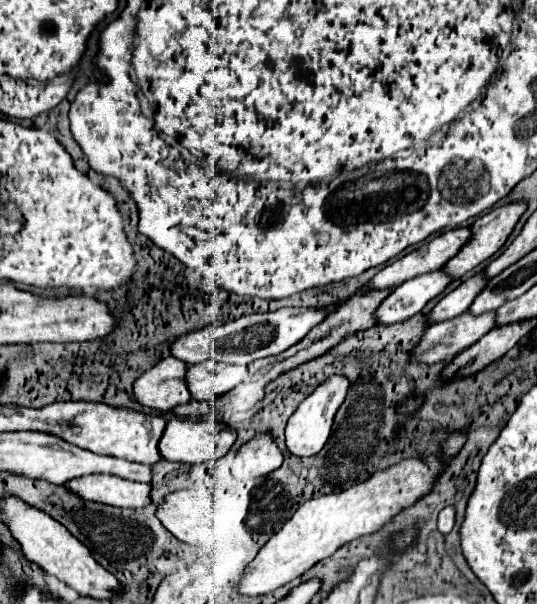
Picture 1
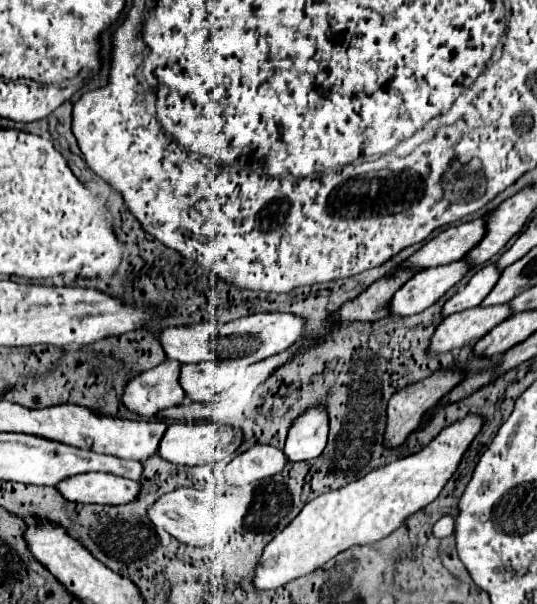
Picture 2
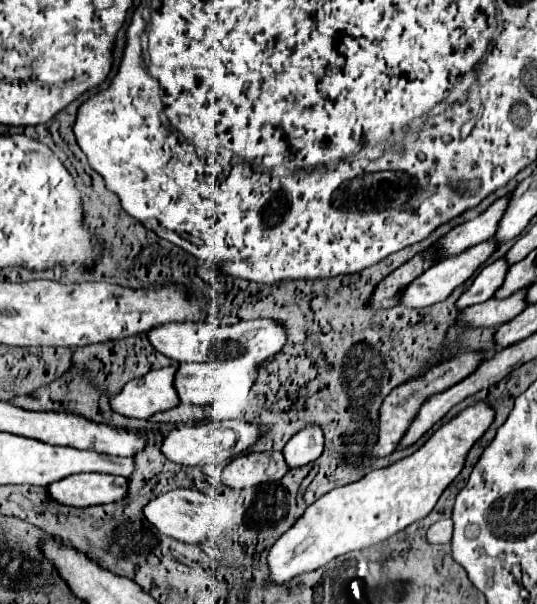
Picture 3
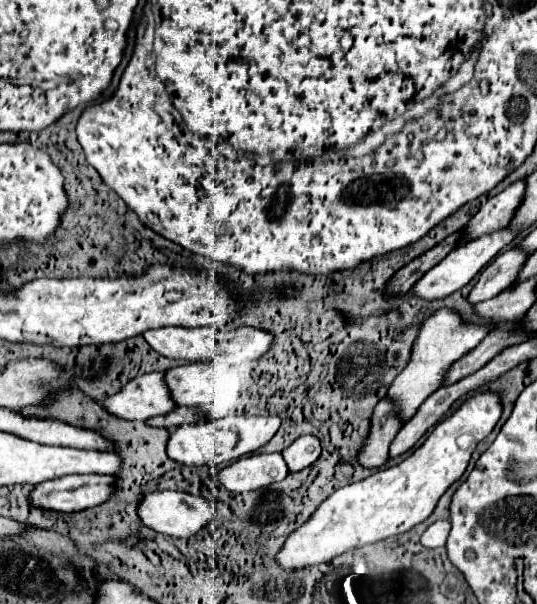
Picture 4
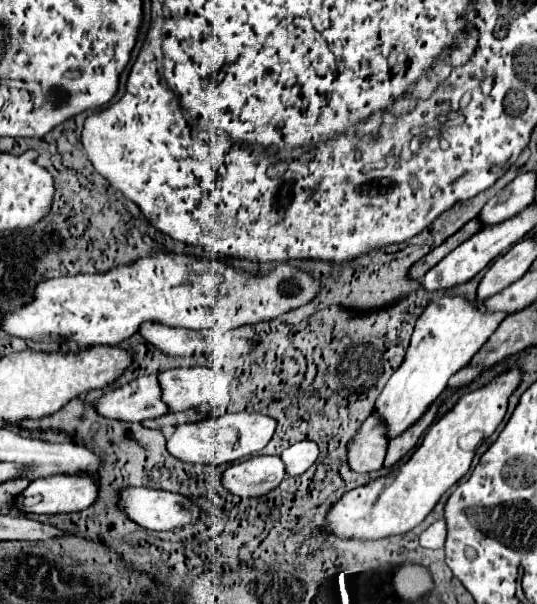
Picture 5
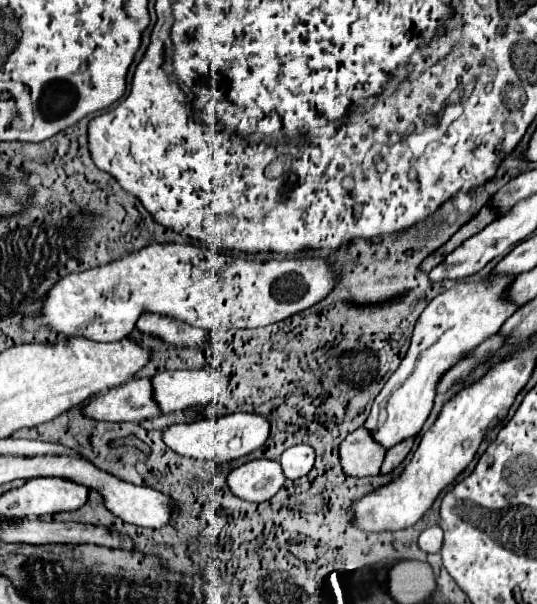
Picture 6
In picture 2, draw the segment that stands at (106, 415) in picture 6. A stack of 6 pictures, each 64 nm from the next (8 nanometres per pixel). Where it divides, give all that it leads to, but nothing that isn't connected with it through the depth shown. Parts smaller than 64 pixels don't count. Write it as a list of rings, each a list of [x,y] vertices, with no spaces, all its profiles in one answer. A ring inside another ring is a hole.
[[[166,360],[152,370],[146,370],[128,382],[122,396],[124,404],[146,418],[152,418],[164,408],[184,402],[184,390],[180,388],[180,368],[176,360]]]

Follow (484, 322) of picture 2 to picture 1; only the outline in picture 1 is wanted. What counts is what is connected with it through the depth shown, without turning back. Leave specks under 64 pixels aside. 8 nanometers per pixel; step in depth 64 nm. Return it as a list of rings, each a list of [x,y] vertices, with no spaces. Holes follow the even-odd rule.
[[[464,312],[452,320],[434,324],[424,332],[410,358],[424,366],[448,362],[490,332],[492,320],[494,312],[486,312],[484,316],[470,316]]]

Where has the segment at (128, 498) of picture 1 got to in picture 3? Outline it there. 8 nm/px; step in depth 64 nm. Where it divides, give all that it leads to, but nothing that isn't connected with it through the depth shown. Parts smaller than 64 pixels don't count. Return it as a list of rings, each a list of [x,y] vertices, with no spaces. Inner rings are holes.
[[[90,472],[58,480],[48,486],[48,492],[62,504],[84,508],[124,500],[128,494],[128,480],[124,476]]]

